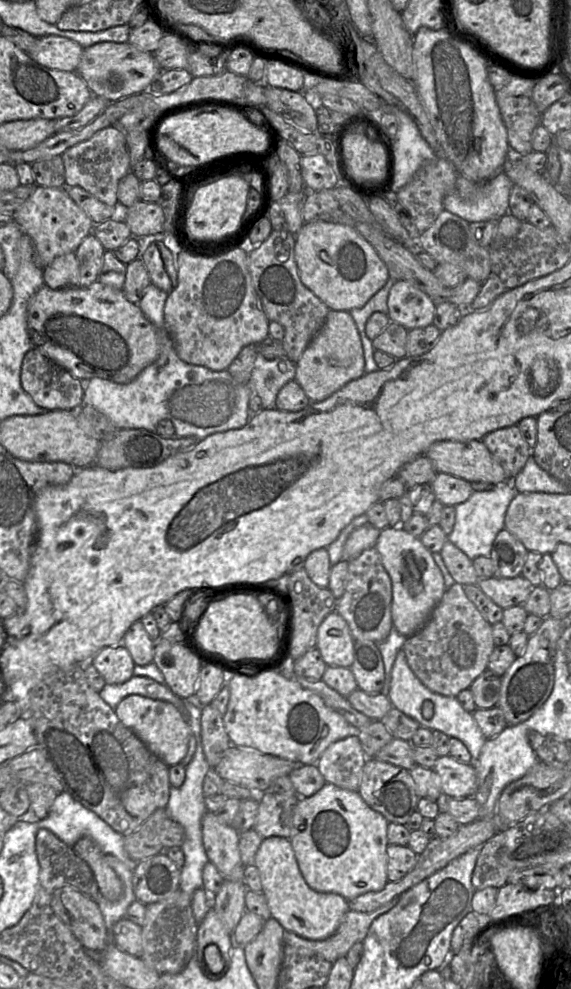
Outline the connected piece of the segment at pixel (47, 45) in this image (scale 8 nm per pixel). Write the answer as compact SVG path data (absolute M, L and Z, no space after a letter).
M57 35L37 37L26 52L35 62L62 71L76 72L84 48L72 39Z

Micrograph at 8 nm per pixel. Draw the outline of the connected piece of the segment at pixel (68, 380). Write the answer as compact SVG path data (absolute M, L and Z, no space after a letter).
M37 348L29 350L23 359L21 367L21 386L23 390L30 395L33 401L42 408L49 411L54 410L77 410L83 406L83 396L85 391L85 381L89 379L78 379L68 370L59 364L45 357Z

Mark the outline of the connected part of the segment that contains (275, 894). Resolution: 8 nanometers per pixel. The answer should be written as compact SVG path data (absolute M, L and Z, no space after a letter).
M271 836L263 839L254 859L271 911L285 931L309 940L325 940L338 929L343 916L350 910L349 901L336 893L317 892L306 883L290 839Z

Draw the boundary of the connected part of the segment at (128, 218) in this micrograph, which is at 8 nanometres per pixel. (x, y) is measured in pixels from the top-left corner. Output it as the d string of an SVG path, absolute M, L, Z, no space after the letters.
M138 201L127 209L120 208L120 214L130 228L132 237L153 235L164 231L165 217L158 203Z

